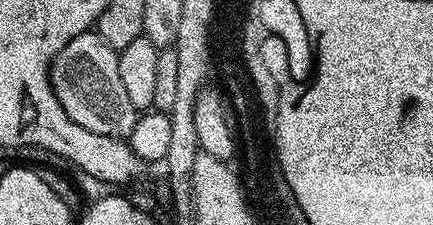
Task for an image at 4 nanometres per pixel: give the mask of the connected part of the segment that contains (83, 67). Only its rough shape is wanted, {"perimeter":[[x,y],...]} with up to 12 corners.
{"perimeter":[[98,32],[51,63],[51,86],[85,131],[125,139],[140,110]]}

